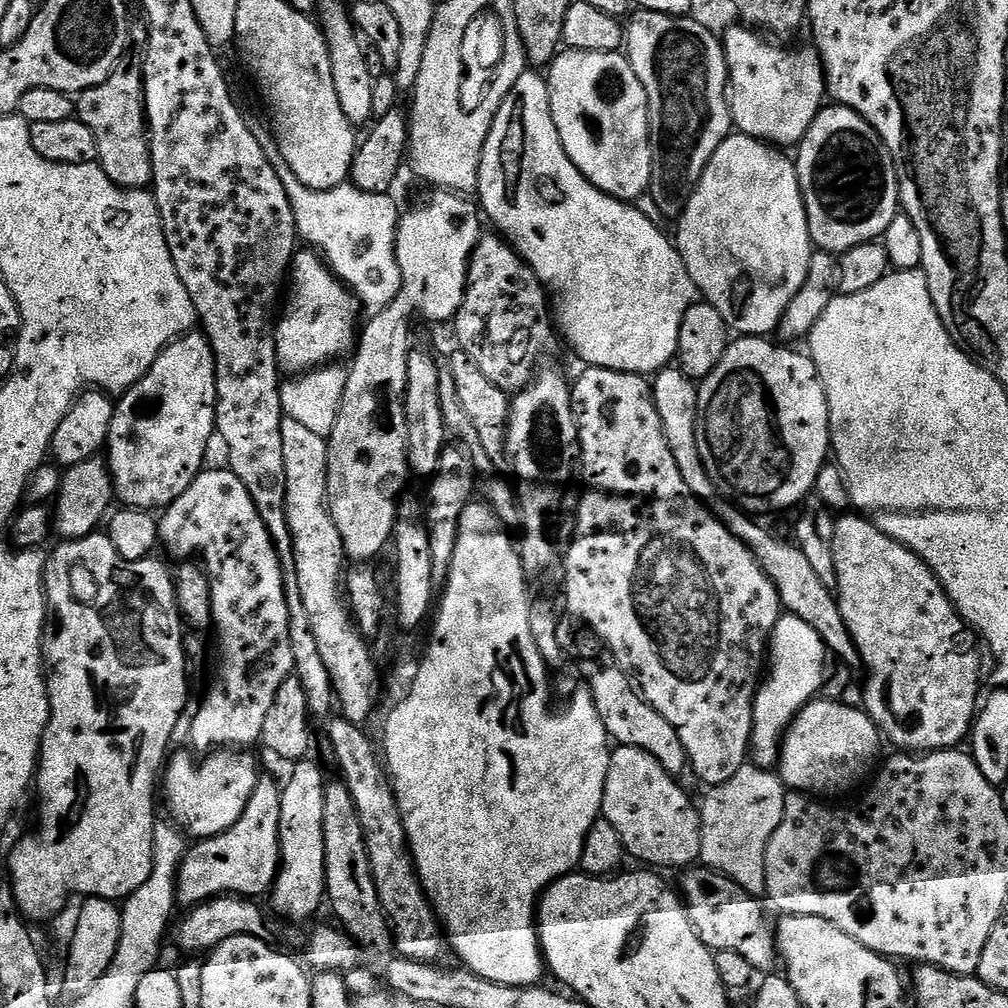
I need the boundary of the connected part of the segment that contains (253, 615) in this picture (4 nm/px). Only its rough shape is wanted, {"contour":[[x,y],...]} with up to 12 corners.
{"contour":[[197,474],[160,544],[210,578],[204,750],[257,743],[294,672],[284,571],[242,486]]}

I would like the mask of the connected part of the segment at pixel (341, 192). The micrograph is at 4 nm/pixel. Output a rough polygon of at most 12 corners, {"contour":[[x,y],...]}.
{"contour":[[265,117],[243,121],[281,179],[297,235],[367,315],[401,290],[394,196],[306,187]]}

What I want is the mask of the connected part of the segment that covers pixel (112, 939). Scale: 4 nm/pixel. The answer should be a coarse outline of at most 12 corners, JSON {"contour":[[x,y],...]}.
{"contour":[[85,899],[66,945],[64,992],[79,1000],[118,954],[121,907]]}

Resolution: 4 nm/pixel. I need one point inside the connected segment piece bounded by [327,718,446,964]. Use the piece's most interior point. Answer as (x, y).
(418, 935)

